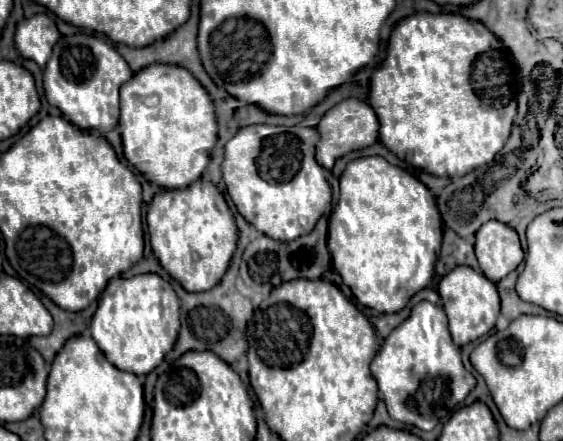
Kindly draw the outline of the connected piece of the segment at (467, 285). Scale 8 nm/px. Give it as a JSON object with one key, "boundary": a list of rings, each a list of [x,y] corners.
{"boundary":[[[460,265],[448,275],[444,275],[438,285],[438,293],[442,297],[442,307],[450,321],[452,339],[458,347],[464,347],[466,343],[486,335],[494,327],[496,317],[500,315],[500,297],[496,285],[488,281],[480,271],[474,271],[472,267]]]}

